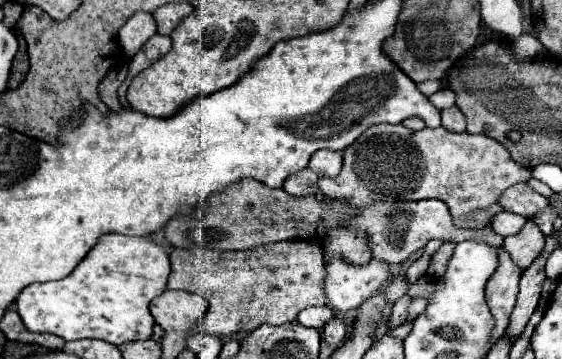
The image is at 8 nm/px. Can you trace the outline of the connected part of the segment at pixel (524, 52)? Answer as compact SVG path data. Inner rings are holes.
M524 33L522 37L518 37L518 39L514 39L514 43L512 43L512 51L514 51L514 55L518 57L518 59L528 59L528 57L534 57L534 55L538 55L538 53L542 53L542 43L534 37L534 35L528 35L528 33Z

